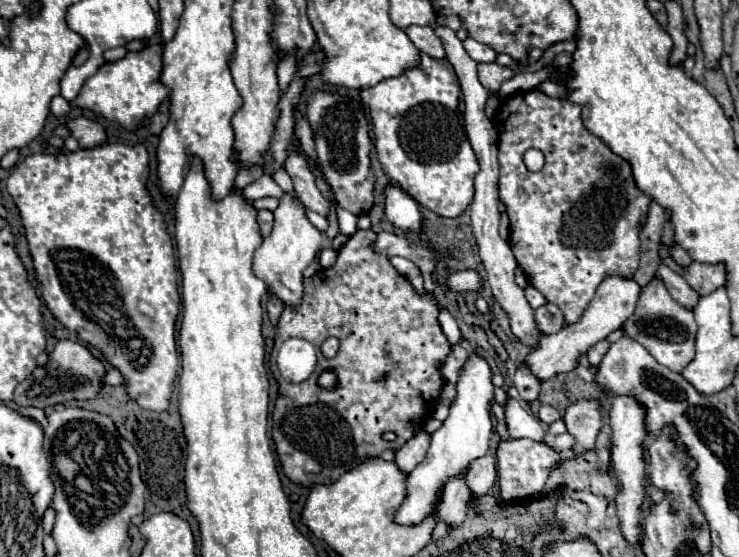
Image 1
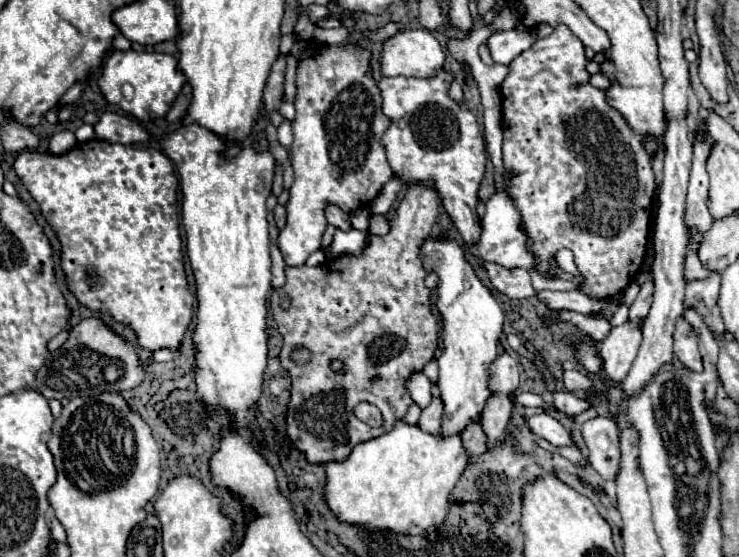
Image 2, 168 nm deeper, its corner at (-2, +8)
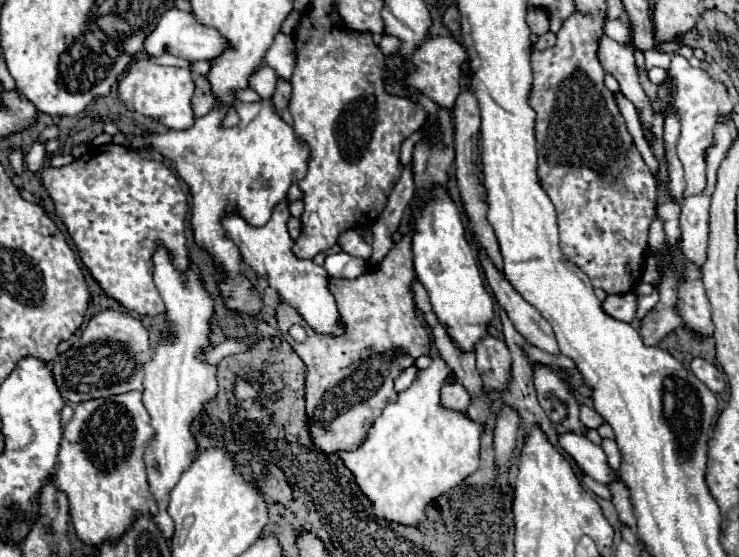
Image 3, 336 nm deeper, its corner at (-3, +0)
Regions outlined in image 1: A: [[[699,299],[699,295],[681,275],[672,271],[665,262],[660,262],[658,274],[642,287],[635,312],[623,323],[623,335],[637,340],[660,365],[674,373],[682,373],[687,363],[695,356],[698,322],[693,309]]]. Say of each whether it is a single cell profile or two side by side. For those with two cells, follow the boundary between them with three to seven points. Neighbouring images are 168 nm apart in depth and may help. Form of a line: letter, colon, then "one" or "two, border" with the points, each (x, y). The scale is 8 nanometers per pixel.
A: two, border (658, 273), (666, 290), (678, 302), (692, 310)

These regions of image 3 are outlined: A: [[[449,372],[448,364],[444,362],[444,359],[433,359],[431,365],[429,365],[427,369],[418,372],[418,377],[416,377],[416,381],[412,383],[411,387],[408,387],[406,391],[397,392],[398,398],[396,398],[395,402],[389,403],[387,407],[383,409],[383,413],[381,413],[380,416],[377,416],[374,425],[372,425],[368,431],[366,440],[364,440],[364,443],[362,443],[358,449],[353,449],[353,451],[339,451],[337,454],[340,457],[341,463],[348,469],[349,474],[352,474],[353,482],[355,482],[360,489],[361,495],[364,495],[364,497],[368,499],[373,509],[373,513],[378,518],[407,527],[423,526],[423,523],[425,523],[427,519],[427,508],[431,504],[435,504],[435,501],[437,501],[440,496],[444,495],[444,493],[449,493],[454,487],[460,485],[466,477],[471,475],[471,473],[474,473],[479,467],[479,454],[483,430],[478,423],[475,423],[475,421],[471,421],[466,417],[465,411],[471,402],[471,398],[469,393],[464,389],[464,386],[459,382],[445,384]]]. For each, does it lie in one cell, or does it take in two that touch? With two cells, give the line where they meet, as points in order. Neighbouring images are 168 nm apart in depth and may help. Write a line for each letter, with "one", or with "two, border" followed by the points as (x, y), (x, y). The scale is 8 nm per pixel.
A: two, border (445, 384), (440, 388), (438, 403), (445, 409), (464, 412)

